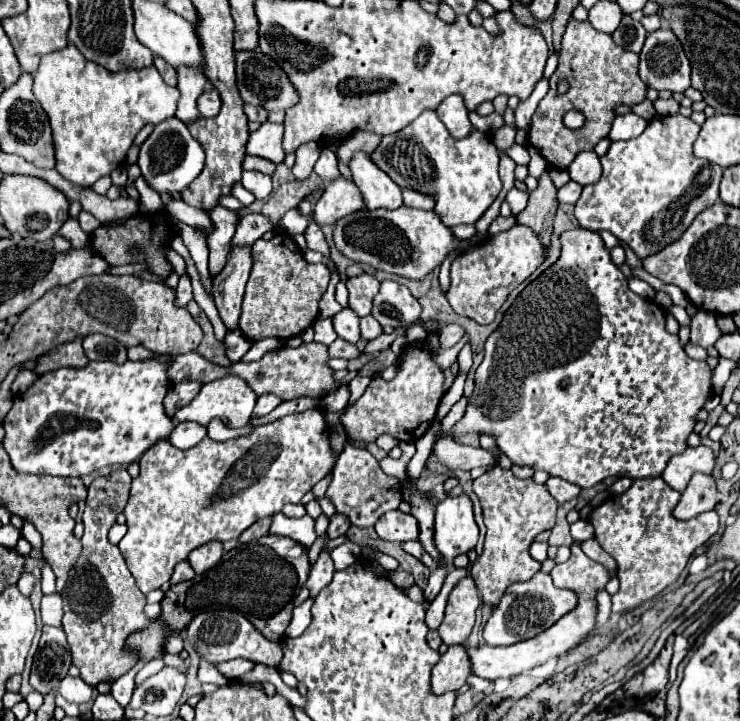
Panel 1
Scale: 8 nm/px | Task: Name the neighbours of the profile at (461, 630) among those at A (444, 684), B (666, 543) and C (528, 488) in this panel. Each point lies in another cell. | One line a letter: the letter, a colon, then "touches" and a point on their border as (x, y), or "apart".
A: touches (457, 644)
B: apart
C: touches (476, 588)

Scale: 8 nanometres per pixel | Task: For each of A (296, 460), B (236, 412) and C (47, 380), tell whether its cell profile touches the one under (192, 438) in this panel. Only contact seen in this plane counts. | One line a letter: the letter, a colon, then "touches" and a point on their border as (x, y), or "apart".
A: touches (185, 449)
B: touches (192, 421)
C: touches (173, 431)

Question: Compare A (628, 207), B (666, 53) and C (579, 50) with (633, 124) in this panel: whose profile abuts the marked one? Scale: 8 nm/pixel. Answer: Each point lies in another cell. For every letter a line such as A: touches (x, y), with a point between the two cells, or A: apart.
A: touches (633, 137)
B: apart
C: touches (611, 125)

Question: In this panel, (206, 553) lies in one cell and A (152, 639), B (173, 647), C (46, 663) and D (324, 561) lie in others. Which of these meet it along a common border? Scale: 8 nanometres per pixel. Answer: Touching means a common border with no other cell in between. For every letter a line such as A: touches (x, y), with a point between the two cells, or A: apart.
A: touches (211, 567)
B: apart
C: apart
D: apart

